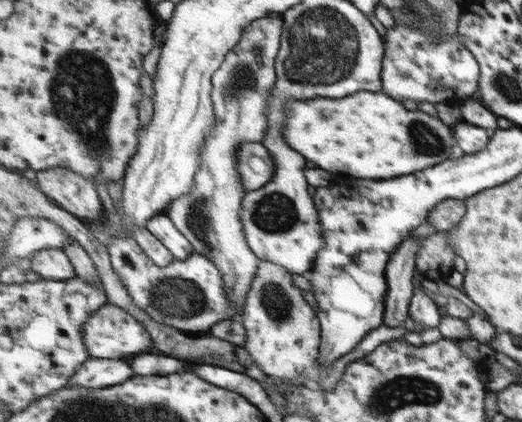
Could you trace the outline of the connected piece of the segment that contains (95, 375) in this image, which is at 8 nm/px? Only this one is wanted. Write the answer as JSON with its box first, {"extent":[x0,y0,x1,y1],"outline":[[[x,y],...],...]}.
{"extent":[67,358,135,389],"outline":[[[91,358],[83,364],[79,373],[73,375],[67,387],[82,386],[100,389],[119,386],[135,375],[135,369],[132,367],[131,361]]]}

